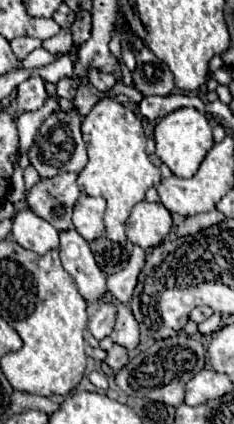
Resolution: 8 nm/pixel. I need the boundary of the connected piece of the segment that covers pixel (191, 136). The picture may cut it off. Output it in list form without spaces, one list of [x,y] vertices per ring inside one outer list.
[[[179,108],[159,120],[159,124],[155,126],[155,142],[157,142],[155,154],[161,158],[163,164],[169,166],[169,170],[175,176],[193,178],[207,152],[213,148],[213,134],[205,114],[197,112],[195,108]]]

